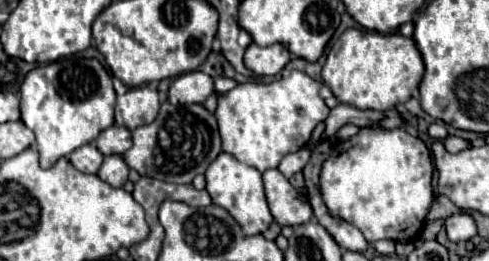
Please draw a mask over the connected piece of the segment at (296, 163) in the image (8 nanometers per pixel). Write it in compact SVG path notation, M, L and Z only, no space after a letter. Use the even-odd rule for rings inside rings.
M303 147L301 151L285 155L285 159L279 163L279 171L289 179L291 175L303 171L303 167L309 163L309 159L311 159L311 151L307 147Z

